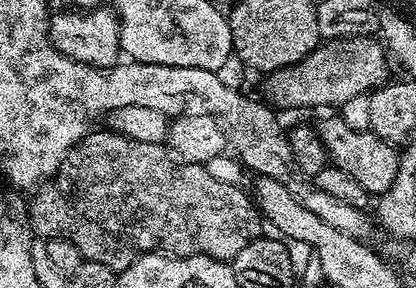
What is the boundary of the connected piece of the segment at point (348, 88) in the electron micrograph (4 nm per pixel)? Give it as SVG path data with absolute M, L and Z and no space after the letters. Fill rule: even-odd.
M354 36L351 40L329 40L321 43L306 59L299 60L297 64L267 73L267 99L277 109L320 108L323 104L341 106L350 98L363 96L372 89L379 88L389 79L387 59L389 57L384 44L376 38Z

